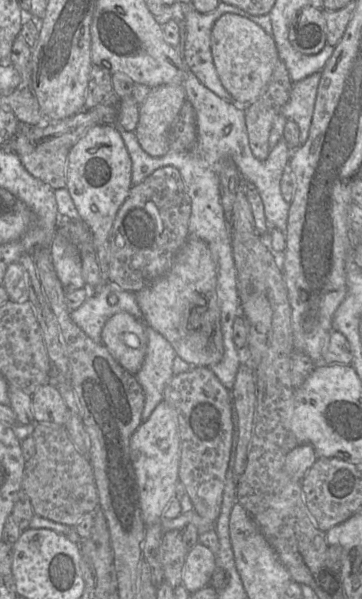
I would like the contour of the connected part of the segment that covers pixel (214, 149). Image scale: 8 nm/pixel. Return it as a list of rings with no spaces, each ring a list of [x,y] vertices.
[[[186,65],[186,75],[185,75],[185,79],[184,79],[184,83],[183,86],[185,87],[186,90],[186,101],[189,101],[196,112],[196,123],[197,123],[197,142],[194,146],[194,148],[191,151],[188,152],[177,152],[174,151],[172,149],[170,149],[164,156],[161,157],[152,157],[150,156],[148,153],[146,153],[141,145],[138,142],[137,136],[135,134],[134,131],[126,131],[118,122],[116,122],[115,124],[106,124],[106,125],[112,125],[115,129],[117,129],[126,145],[126,148],[128,150],[128,153],[131,157],[131,161],[132,161],[132,176],[131,176],[131,184],[133,186],[137,186],[139,185],[146,177],[148,177],[149,175],[151,175],[155,170],[157,170],[158,168],[161,167],[165,167],[165,166],[173,166],[176,169],[178,169],[178,171],[180,172],[182,179],[184,181],[185,187],[187,189],[187,192],[189,194],[189,197],[191,199],[191,215],[190,215],[190,220],[189,220],[189,237],[197,237],[203,241],[205,241],[208,245],[208,247],[210,248],[210,251],[212,253],[213,259],[216,263],[216,269],[217,269],[217,285],[216,285],[216,290],[217,290],[217,297],[218,297],[218,304],[219,304],[219,308],[220,308],[220,315],[221,315],[221,331],[222,331],[222,335],[223,335],[223,344],[224,344],[224,355],[223,358],[221,359],[220,362],[218,362],[217,364],[214,364],[212,366],[209,366],[209,368],[213,371],[213,373],[217,376],[217,378],[220,380],[220,382],[229,390],[232,389],[234,382],[235,382],[235,378],[236,378],[236,374],[238,371],[239,366],[242,363],[242,359],[241,359],[241,354],[238,350],[238,348],[235,346],[234,342],[233,342],[233,323],[234,320],[236,319],[236,317],[241,314],[240,313],[240,299],[239,299],[239,295],[238,295],[238,289],[237,289],[237,272],[236,272],[236,266],[235,266],[235,261],[234,261],[234,256],[233,256],[233,247],[232,247],[232,239],[231,239],[231,229],[229,224],[226,221],[225,218],[225,213],[224,213],[224,208],[223,205],[221,203],[221,197],[220,197],[220,188],[219,188],[219,176],[217,174],[217,163],[223,158],[223,157],[231,157],[233,159],[233,161],[235,162],[235,164],[237,165],[239,172],[241,174],[242,179],[253,183],[256,188],[259,191],[259,194],[261,196],[261,199],[263,201],[264,204],[264,209],[265,209],[265,216],[268,222],[268,225],[270,228],[277,228],[281,231],[283,231],[285,233],[286,228],[287,228],[287,222],[288,222],[288,215],[289,215],[289,208],[290,208],[290,203],[288,203],[287,201],[285,201],[285,199],[283,198],[282,194],[281,194],[281,190],[280,190],[280,181],[283,175],[283,172],[286,170],[287,166],[288,166],[288,162],[291,156],[291,150],[289,149],[286,141],[282,138],[274,148],[271,149],[269,156],[267,159],[265,160],[258,160],[257,158],[255,158],[255,156],[253,155],[251,148],[249,146],[249,139],[248,139],[248,133],[247,133],[247,127],[246,127],[246,122],[245,122],[245,110],[242,109],[238,109],[236,108],[233,104],[223,100],[222,98],[220,98],[218,95],[216,95],[213,91],[211,91],[210,89],[208,89],[207,87],[205,87],[200,80],[195,76],[195,74],[187,67]]]

